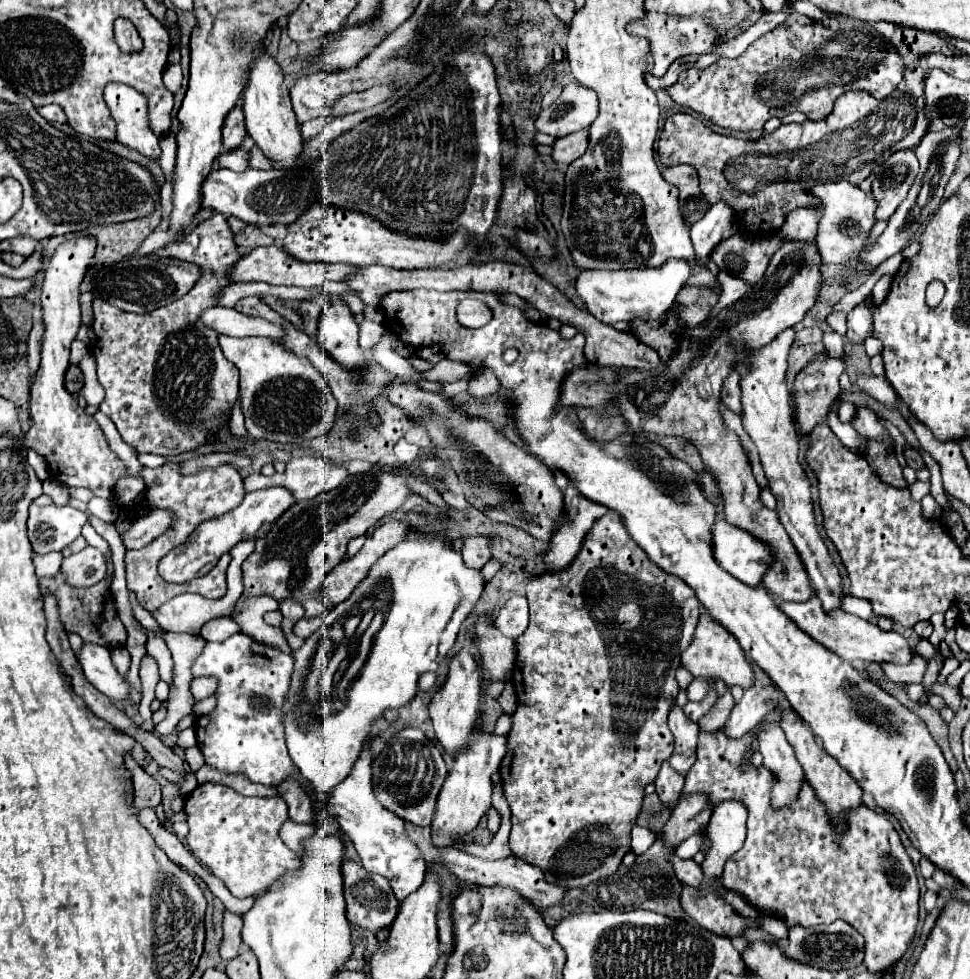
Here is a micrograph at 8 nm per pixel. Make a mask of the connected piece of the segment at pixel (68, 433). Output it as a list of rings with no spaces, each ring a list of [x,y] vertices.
[[[77,237],[57,247],[49,259],[43,281],[41,309],[43,309],[43,349],[41,365],[31,385],[31,419],[33,427],[25,435],[27,447],[35,449],[49,463],[49,477],[67,487],[91,489],[97,497],[111,499],[115,483],[125,477],[127,469],[123,461],[109,449],[103,429],[97,421],[77,405],[77,399],[65,389],[65,371],[69,367],[69,347],[77,337],[81,325],[79,307],[79,285],[93,259],[95,241],[93,237]]]

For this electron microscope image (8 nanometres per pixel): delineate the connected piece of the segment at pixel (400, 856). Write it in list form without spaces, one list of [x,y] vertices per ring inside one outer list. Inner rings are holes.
[[[371,743],[365,747],[365,753],[357,759],[357,765],[353,767],[353,773],[337,785],[337,789],[331,795],[329,811],[335,815],[337,823],[341,825],[341,831],[353,841],[361,865],[369,873],[379,873],[383,877],[389,877],[393,891],[397,893],[397,899],[403,901],[409,893],[417,891],[425,879],[427,863],[419,851],[419,847],[409,839],[405,821],[397,817],[393,811],[383,809],[383,805],[373,795],[371,785]]]

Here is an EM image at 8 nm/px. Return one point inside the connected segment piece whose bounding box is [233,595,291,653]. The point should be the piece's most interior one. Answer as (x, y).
(249, 616)

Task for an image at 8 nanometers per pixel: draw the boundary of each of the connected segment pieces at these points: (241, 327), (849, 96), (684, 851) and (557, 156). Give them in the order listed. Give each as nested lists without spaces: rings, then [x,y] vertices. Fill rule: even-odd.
[[[213,307],[207,309],[201,315],[203,323],[215,329],[221,335],[231,335],[231,337],[269,337],[269,339],[283,339],[285,337],[285,327],[277,323],[269,323],[261,317],[251,317],[237,313],[231,307]]]
[[[849,91],[849,93],[843,93],[835,101],[835,109],[831,111],[827,119],[817,121],[817,123],[805,121],[803,125],[797,125],[797,123],[781,125],[779,129],[775,129],[769,135],[759,137],[757,141],[751,141],[751,139],[743,141],[731,135],[715,133],[709,127],[705,127],[703,121],[699,121],[697,117],[689,113],[675,113],[665,121],[663,133],[659,137],[659,159],[665,167],[675,167],[679,163],[697,167],[697,173],[701,179],[701,193],[705,195],[705,199],[711,205],[717,201],[727,203],[733,209],[733,213],[737,213],[739,231],[745,231],[745,235],[749,237],[765,239],[771,233],[781,229],[789,211],[797,207],[817,205],[817,201],[813,201],[809,193],[803,193],[803,187],[815,185],[821,181],[837,181],[837,179],[853,181],[855,185],[859,185],[871,173],[871,169],[875,165],[881,165],[881,161],[885,161],[891,153],[899,149],[915,149],[923,133],[927,131],[927,127],[929,127],[929,121],[925,113],[919,111],[915,101],[901,91],[895,91],[881,101],[877,101],[875,97],[869,97],[869,93]],[[743,177],[745,177],[745,189],[735,189]]]
[[[693,835],[689,839],[685,839],[677,849],[675,855],[679,855],[681,859],[693,859],[693,855],[701,849],[701,835]]]
[[[587,129],[565,135],[561,139],[555,139],[551,157],[559,167],[567,167],[571,161],[581,157],[581,153],[585,153],[587,143],[589,143],[589,131]]]

